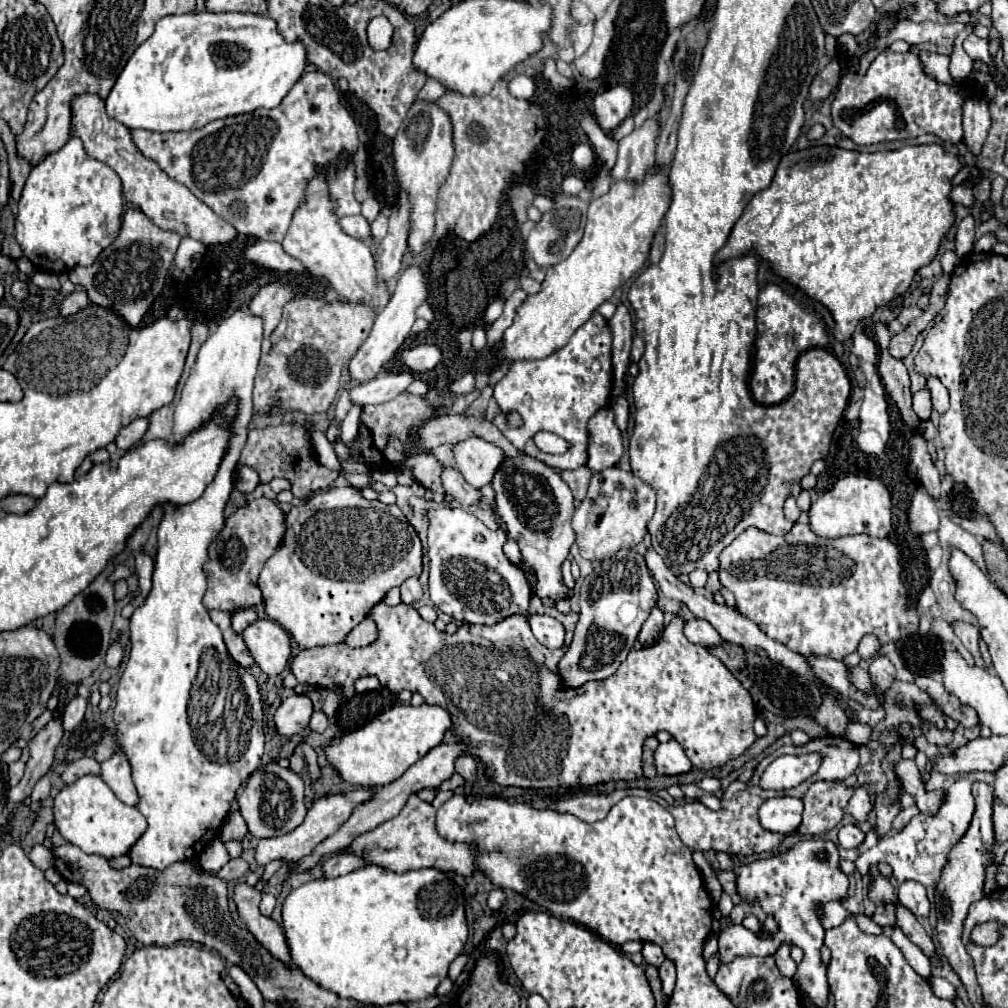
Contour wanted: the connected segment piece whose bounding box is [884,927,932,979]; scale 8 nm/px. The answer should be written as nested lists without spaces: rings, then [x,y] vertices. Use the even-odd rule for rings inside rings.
[[[894,927],[894,929],[884,929],[884,933],[886,935],[890,935],[890,939],[892,939],[892,943],[904,953],[904,957],[906,957],[906,961],[908,961],[908,965],[920,975],[920,977],[924,977],[924,979],[930,979],[932,977],[932,965],[930,965],[930,959],[898,929],[898,927]]]

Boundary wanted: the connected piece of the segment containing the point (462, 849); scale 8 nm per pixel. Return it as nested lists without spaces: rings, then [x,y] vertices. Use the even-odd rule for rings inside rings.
[[[412,795],[408,803],[404,805],[404,809],[394,819],[360,835],[348,847],[348,851],[354,851],[366,857],[366,863],[386,867],[394,873],[406,873],[406,871],[422,869],[422,867],[434,867],[438,871],[444,871],[444,873],[450,871],[450,873],[464,875],[464,877],[472,877],[474,873],[478,873],[478,865],[476,865],[478,845],[446,841],[436,829],[436,809],[420,801],[418,795]]]

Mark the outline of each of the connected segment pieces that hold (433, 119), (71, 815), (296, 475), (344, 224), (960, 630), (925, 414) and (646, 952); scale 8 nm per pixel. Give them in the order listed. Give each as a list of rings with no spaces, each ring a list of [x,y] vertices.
[[[414,101],[408,109],[408,115],[398,129],[398,135],[392,141],[394,147],[394,169],[396,181],[410,195],[412,203],[412,225],[408,237],[408,249],[416,255],[426,251],[426,241],[432,237],[434,229],[434,209],[436,209],[436,193],[440,183],[444,181],[452,157],[454,157],[454,139],[452,139],[452,121],[448,113],[438,107],[436,101]]]
[[[84,775],[54,797],[54,825],[68,843],[80,847],[84,853],[96,853],[106,859],[126,855],[130,845],[146,831],[142,813],[136,807],[118,801],[100,775]]]
[[[282,423],[264,429],[252,429],[248,433],[248,441],[242,449],[242,457],[238,459],[238,463],[252,467],[260,475],[260,483],[270,483],[276,477],[288,479],[292,483],[292,495],[300,499],[316,491],[330,489],[330,485],[338,479],[338,471],[330,471],[322,463],[318,463],[310,437],[300,423]]]
[[[354,215],[354,217],[340,217],[338,219],[342,231],[354,239],[366,239],[370,237],[370,225],[366,223],[366,219],[362,215]]]
[[[954,621],[952,629],[954,629],[954,635],[962,641],[962,645],[974,655],[976,663],[980,667],[984,667],[984,661],[982,661],[980,651],[978,651],[978,629],[974,625],[966,625],[964,621]]]
[[[928,385],[914,393],[914,411],[916,411],[916,415],[918,415],[922,421],[928,421],[930,411],[932,411],[932,403],[930,403],[930,389],[928,389]]]
[[[644,945],[642,955],[644,955],[644,961],[654,967],[660,967],[664,961],[664,953],[662,953],[662,949],[658,949],[658,945]]]

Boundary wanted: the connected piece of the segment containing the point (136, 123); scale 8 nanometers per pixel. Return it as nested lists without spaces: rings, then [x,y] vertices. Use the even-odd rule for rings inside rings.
[[[210,11],[166,15],[156,23],[154,35],[128,59],[106,99],[106,111],[128,129],[146,129],[154,133],[202,129],[214,119],[250,113],[260,107],[278,107],[288,91],[300,81],[306,65],[308,59],[302,41],[288,43],[278,31],[276,21],[268,15]]]

